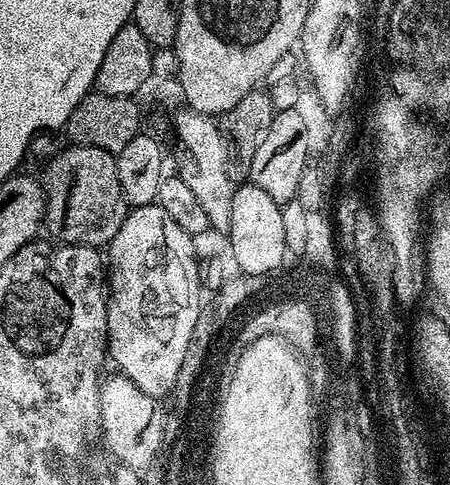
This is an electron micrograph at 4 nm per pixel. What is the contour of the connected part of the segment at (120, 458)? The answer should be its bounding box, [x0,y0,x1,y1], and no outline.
[98,373,158,469]

